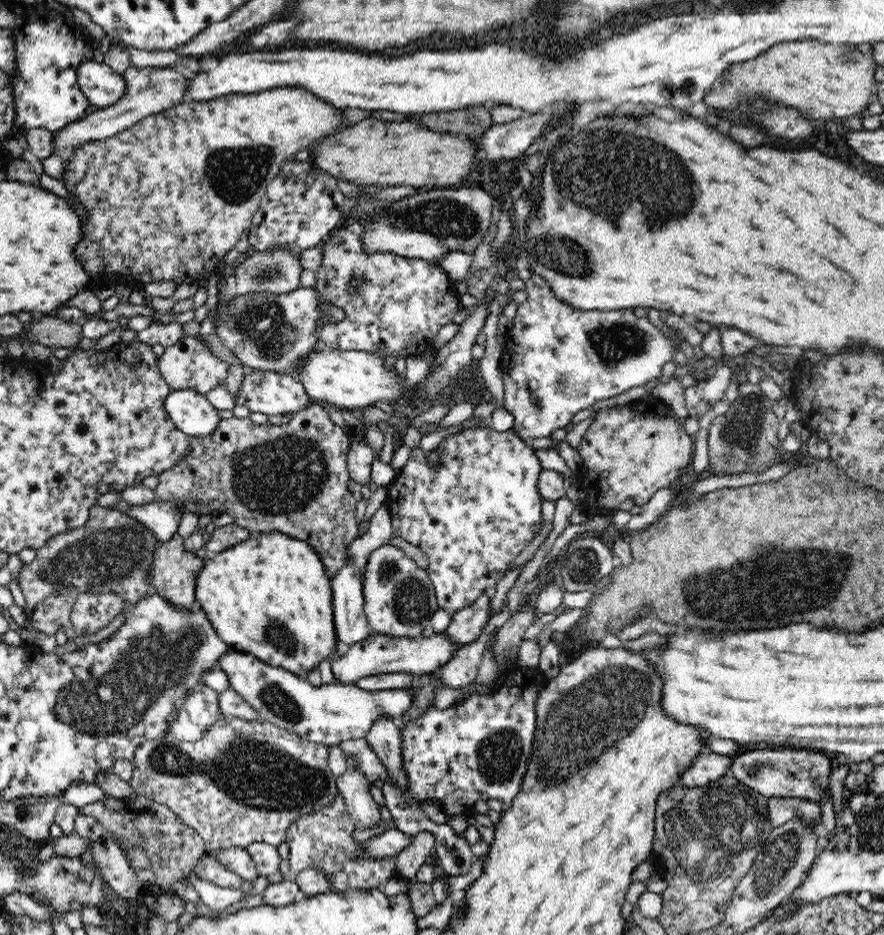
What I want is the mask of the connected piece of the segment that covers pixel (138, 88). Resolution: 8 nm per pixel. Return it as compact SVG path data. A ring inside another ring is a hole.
M130 61L130 68L121 73L125 80L127 91L121 99L112 106L92 109L84 118L63 126L53 132L53 152L62 152L68 146L77 147L93 140L112 138L120 131L126 130L140 122L145 116L159 113L172 108L176 103L188 100L185 96L189 80L181 73L169 67L164 68L136 68Z

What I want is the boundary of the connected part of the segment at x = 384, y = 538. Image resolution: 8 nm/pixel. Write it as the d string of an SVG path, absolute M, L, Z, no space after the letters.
M386 504L376 510L370 518L368 530L359 535L346 550L344 566L338 570L338 574L331 579L333 617L335 633L337 636L337 648L340 653L345 652L356 642L362 642L372 634L369 622L365 615L364 593L363 593L363 570L368 562L369 554L393 538L393 528L391 525L391 514Z

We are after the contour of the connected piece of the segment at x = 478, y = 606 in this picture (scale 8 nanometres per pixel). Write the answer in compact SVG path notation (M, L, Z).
M492 591L483 592L470 606L452 614L445 630L450 642L463 645L471 643L482 634L488 619L492 617L491 596Z

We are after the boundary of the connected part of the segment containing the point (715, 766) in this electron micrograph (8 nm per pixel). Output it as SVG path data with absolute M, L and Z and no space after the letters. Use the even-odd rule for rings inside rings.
M711 751L698 754L698 758L679 774L684 787L706 786L709 782L729 775L732 759Z

